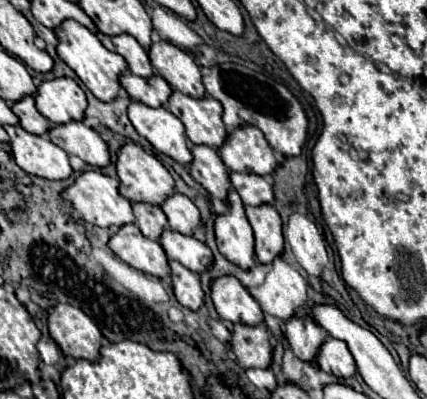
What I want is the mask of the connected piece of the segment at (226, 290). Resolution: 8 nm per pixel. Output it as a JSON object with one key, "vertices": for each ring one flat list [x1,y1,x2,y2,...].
{"vertices":[[234,276,214,278,210,282,210,294,214,308,222,320,244,324,262,322,262,310,258,302]]}

